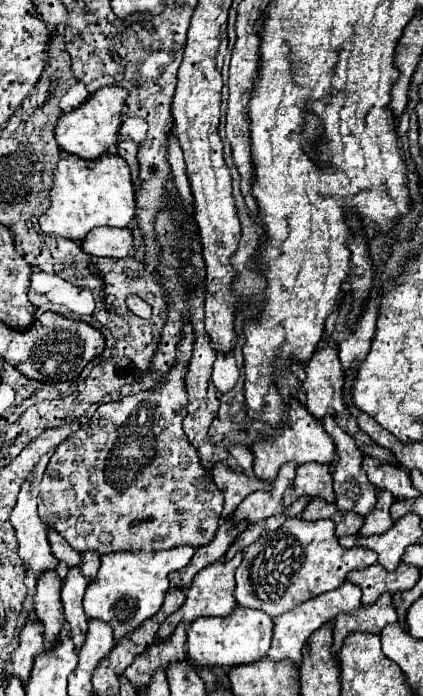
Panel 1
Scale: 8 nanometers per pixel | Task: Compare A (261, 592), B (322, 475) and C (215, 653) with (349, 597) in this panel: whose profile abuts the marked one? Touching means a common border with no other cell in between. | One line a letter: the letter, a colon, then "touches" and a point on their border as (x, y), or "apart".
A: touches (309, 599)
B: apart
C: touches (272, 637)

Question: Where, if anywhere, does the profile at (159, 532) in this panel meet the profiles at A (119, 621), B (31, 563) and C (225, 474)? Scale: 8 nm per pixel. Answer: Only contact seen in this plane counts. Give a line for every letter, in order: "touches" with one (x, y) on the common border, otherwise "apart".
A: touches (149, 552)
B: touches (38, 494)
C: touches (221, 494)

